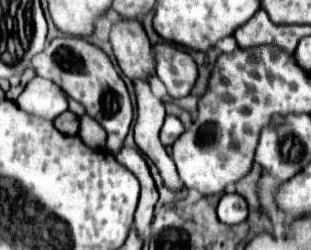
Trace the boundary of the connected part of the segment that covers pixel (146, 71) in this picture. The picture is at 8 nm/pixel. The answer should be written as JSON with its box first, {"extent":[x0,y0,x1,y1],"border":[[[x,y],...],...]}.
{"extent":[110,19,156,81],"border":[[[122,19],[110,31],[110,43],[122,73],[130,79],[148,81],[156,69],[146,31],[134,19]]]}

